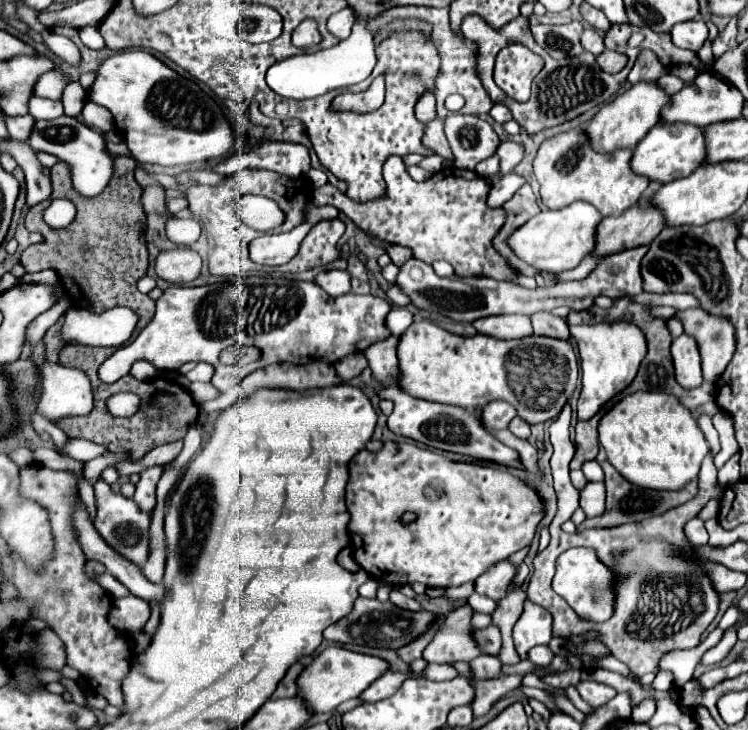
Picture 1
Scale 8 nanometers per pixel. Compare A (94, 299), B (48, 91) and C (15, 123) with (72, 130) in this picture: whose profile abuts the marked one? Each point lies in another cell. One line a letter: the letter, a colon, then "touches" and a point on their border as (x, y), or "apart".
A: touches (75, 186)
B: apart
C: touches (29, 129)

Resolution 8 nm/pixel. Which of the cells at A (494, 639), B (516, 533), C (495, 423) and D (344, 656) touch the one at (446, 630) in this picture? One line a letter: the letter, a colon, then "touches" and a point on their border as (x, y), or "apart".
A: touches (476, 641)
B: apart
C: apart
D: apart

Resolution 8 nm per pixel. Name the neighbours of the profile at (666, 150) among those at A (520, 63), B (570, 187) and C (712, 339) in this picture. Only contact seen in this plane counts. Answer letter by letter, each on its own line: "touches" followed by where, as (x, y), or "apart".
A: apart
B: touches (635, 170)
C: apart

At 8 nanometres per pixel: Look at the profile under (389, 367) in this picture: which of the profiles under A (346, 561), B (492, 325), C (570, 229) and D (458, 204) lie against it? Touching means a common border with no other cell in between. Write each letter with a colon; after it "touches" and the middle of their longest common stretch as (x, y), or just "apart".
A: apart
B: apart
C: apart
D: apart

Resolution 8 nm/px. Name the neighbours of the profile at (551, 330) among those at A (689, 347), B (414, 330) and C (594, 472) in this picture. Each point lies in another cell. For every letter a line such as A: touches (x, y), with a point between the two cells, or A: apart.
A: apart
B: touches (552, 338)
C: apart

